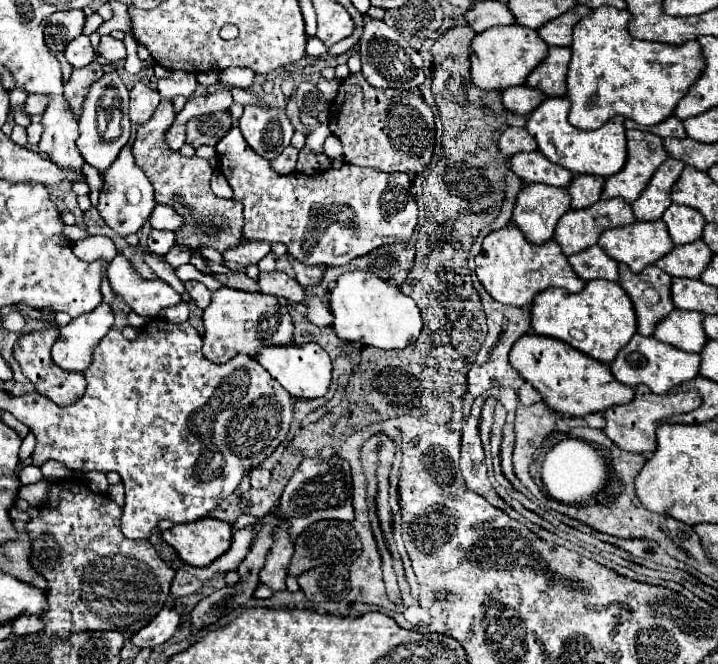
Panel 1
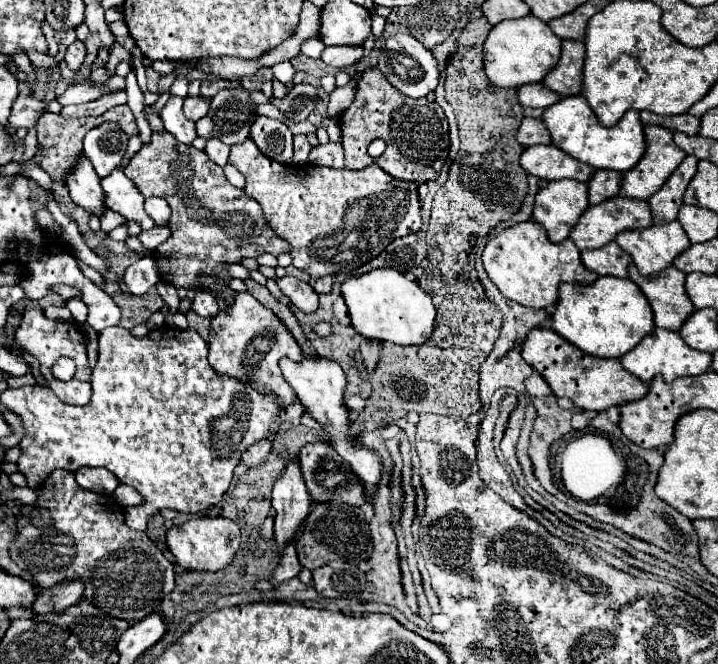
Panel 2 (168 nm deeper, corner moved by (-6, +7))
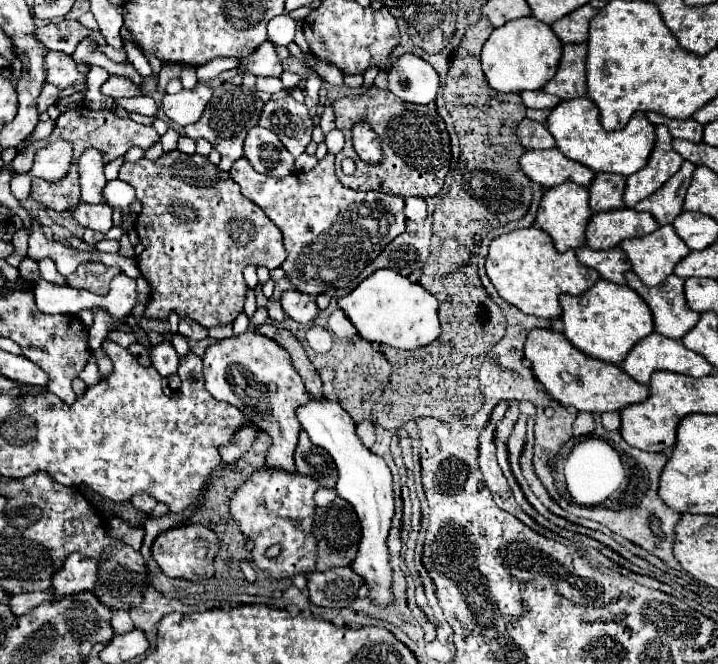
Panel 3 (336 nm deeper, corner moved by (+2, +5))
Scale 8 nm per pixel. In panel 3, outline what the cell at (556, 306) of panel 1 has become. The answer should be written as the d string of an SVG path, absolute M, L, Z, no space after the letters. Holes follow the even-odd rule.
M597 280L583 294L561 294L559 304L563 308L563 334L581 352L591 358L621 364L627 352L645 336L653 332L653 318L643 298L629 286L613 284L609 280Z

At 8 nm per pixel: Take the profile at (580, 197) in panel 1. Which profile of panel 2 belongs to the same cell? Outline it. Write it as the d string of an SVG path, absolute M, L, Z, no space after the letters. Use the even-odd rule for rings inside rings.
M597 170L587 182L589 186L589 204L601 204L603 200L615 198L621 188L623 174L617 170Z

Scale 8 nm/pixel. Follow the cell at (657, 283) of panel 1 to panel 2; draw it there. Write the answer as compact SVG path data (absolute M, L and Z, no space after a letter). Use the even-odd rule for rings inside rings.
M633 264L629 266L629 280L633 280L647 296L655 314L655 326L681 330L685 320L693 314L695 306L685 292L685 276L687 274L675 266L653 276L641 276Z

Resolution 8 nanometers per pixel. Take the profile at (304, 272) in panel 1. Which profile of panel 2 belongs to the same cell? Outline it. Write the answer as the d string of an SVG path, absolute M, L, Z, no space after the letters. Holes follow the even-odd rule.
M325 276L325 278L321 278L321 280L309 280L309 284L313 286L313 290L315 292L319 292L319 294L329 294L331 292L331 286L333 286L333 280L331 280L331 276Z

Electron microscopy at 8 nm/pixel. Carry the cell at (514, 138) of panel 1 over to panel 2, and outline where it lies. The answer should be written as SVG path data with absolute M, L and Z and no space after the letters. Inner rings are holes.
M523 118L519 132L517 132L517 140L527 148L527 146L535 146L535 144L551 144L551 134L547 130L547 126L543 124L543 120L537 118Z

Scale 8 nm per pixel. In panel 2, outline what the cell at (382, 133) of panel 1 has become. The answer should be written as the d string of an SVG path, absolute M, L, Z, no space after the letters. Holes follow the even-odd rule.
M371 68L361 76L355 100L351 108L341 114L339 126L343 132L345 168L349 170L363 170L369 164L377 164L397 180L421 184L437 180L449 156L449 124L443 108L431 96L421 100L403 96L387 82L379 68ZM377 138L383 140L387 148L379 158L371 158L367 148Z

